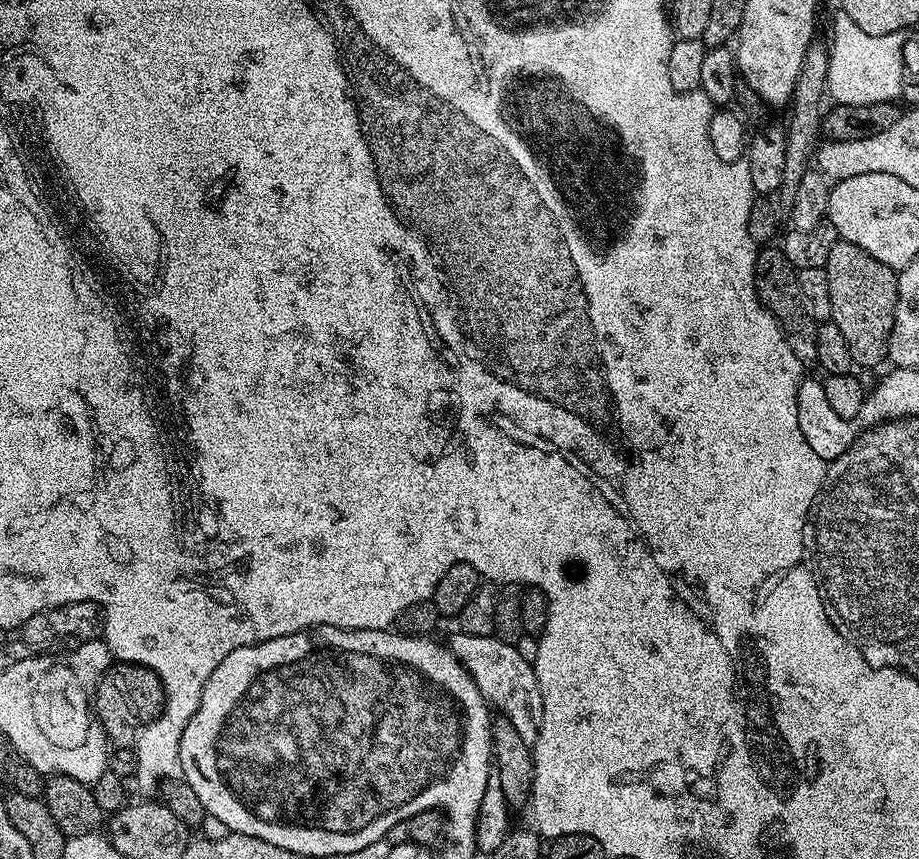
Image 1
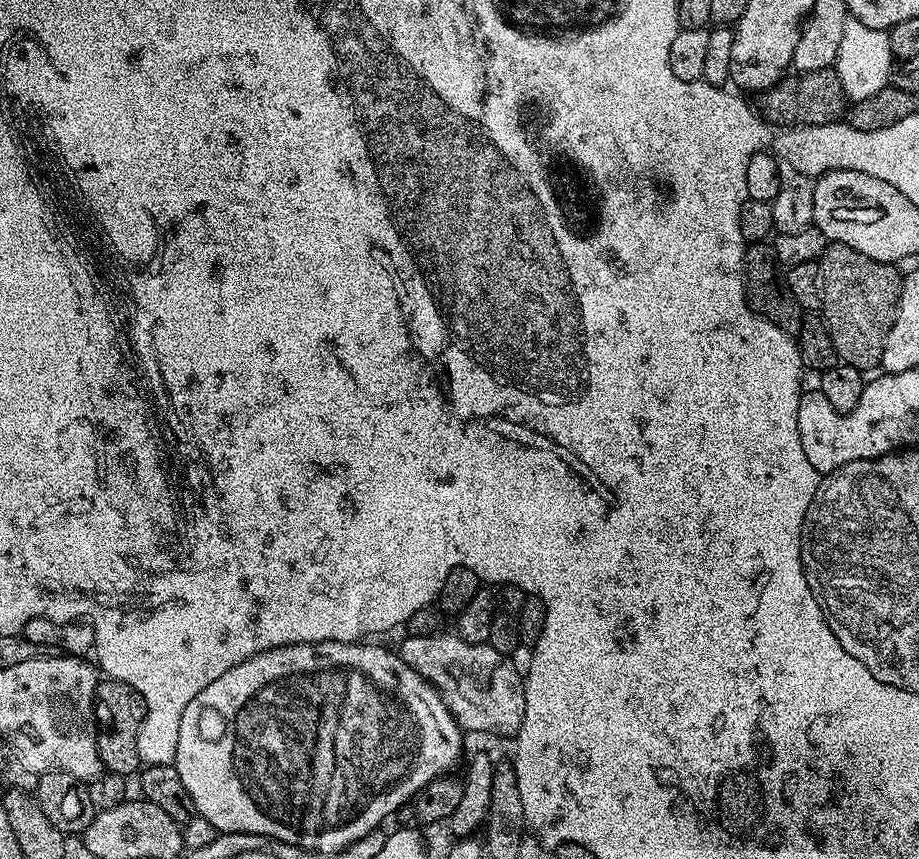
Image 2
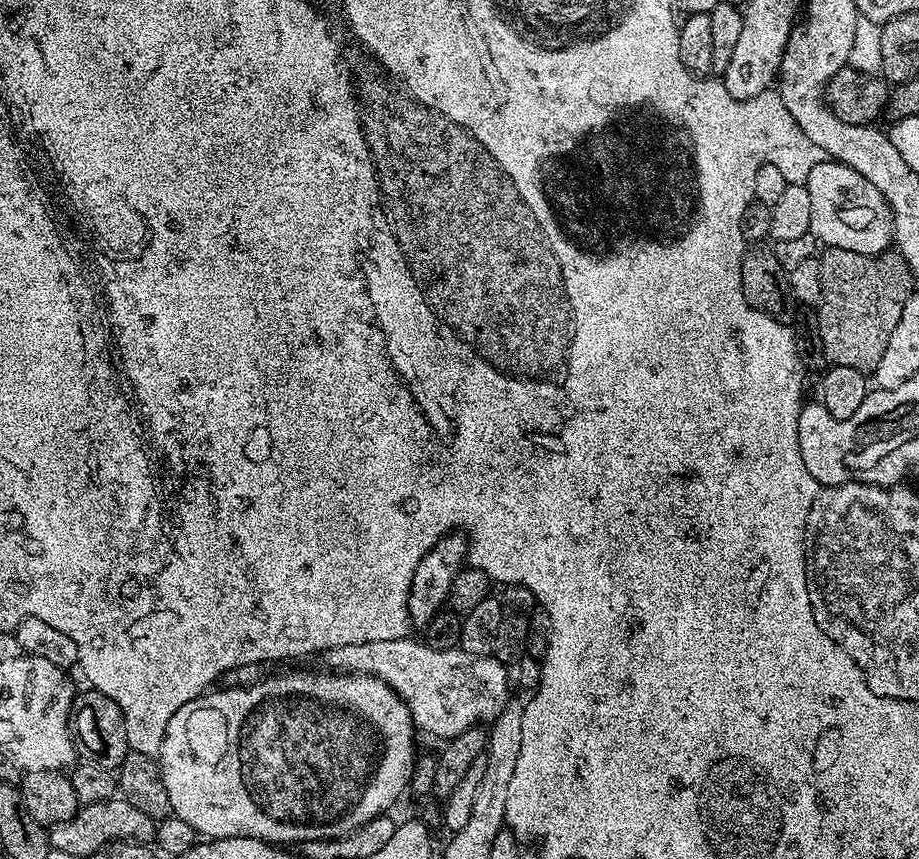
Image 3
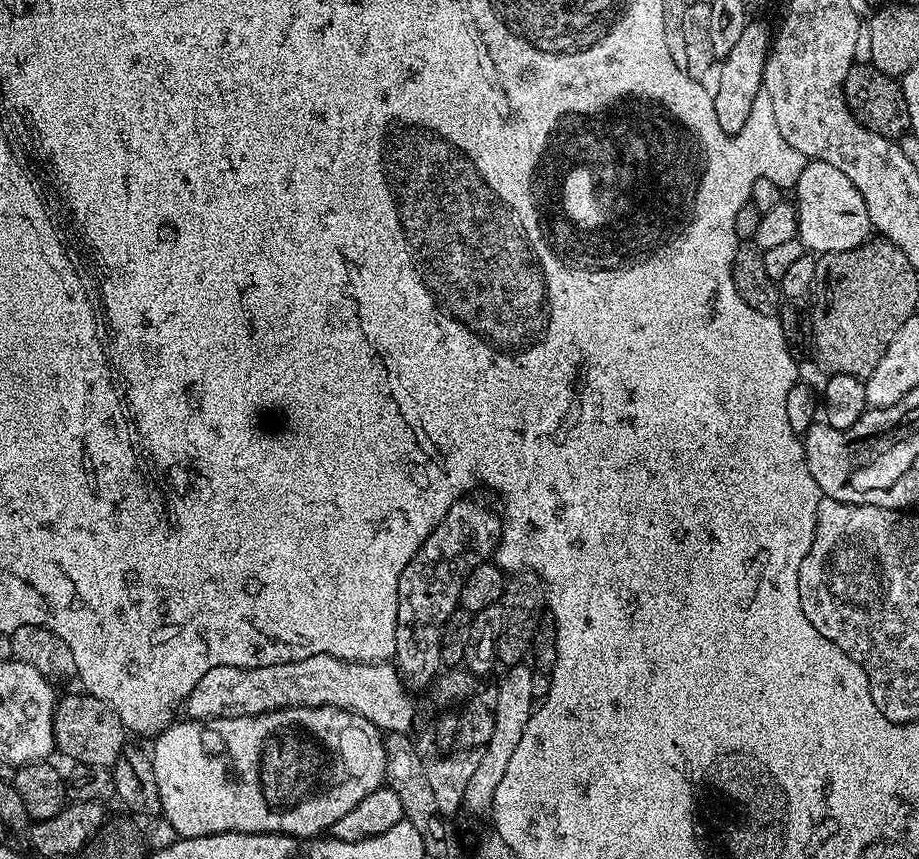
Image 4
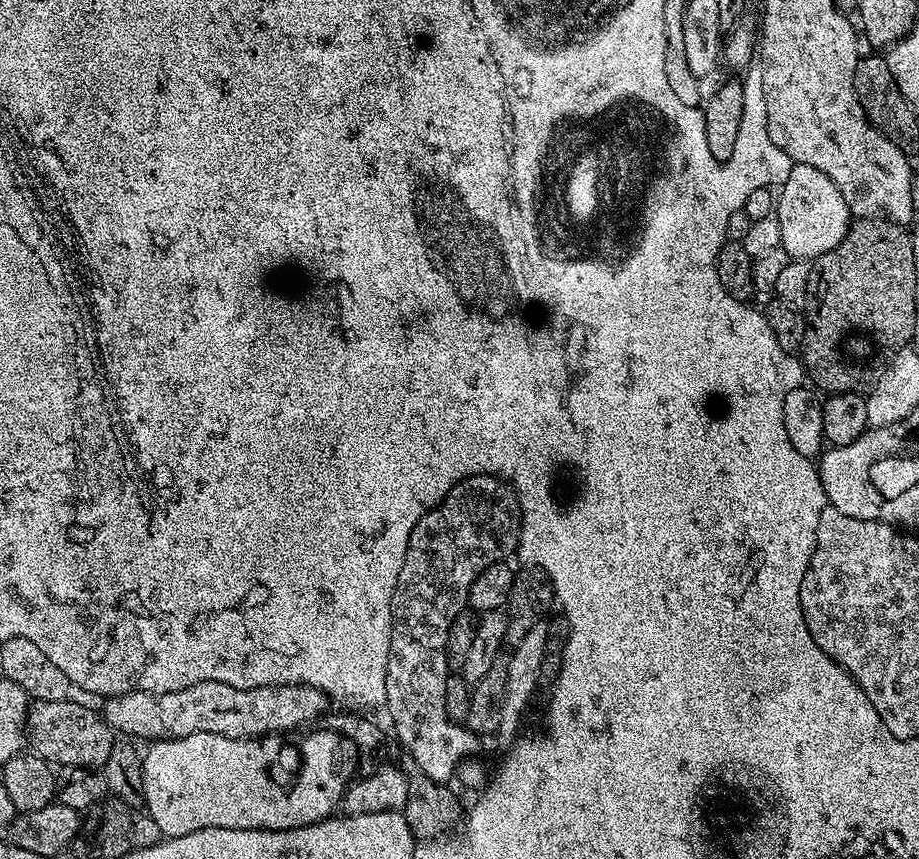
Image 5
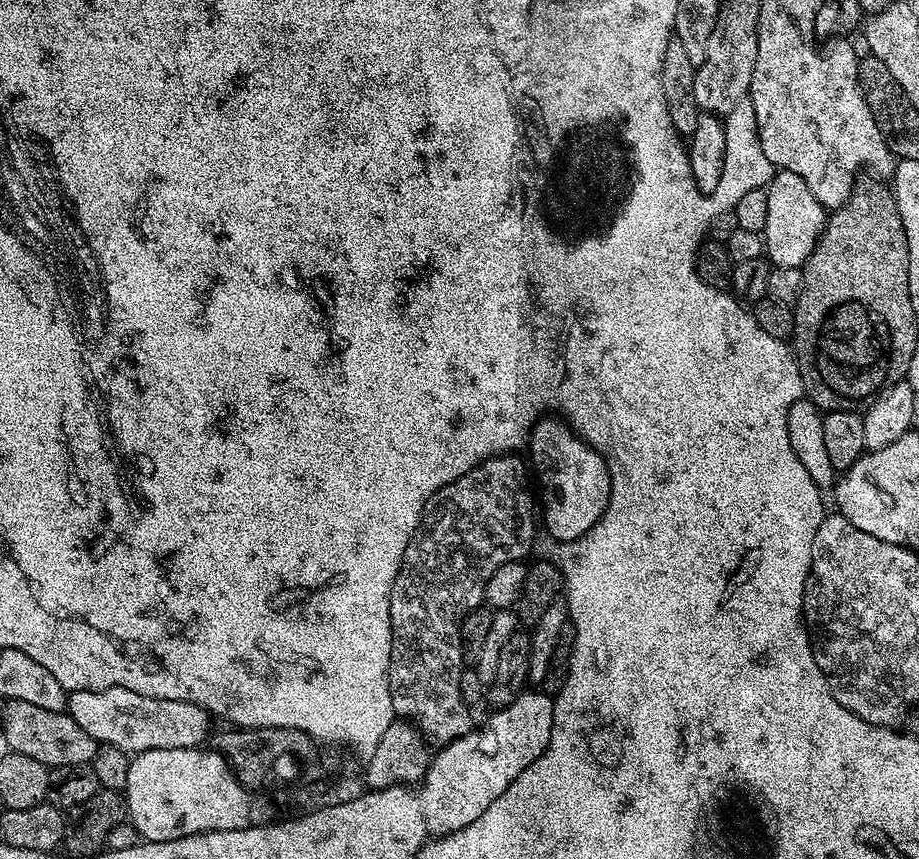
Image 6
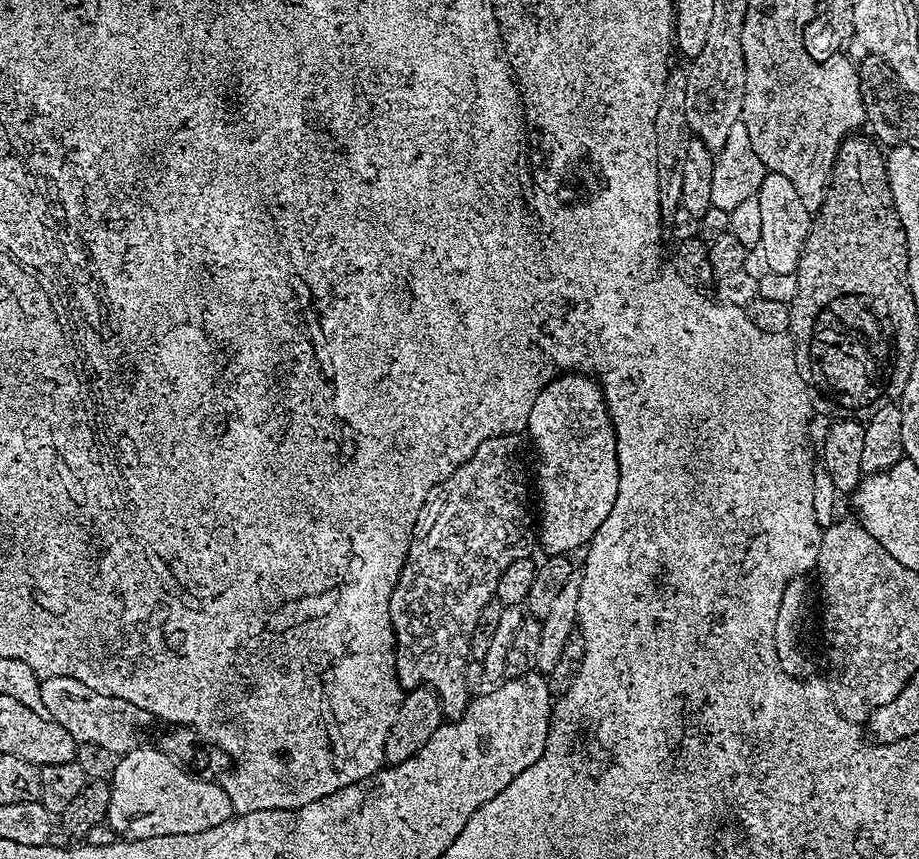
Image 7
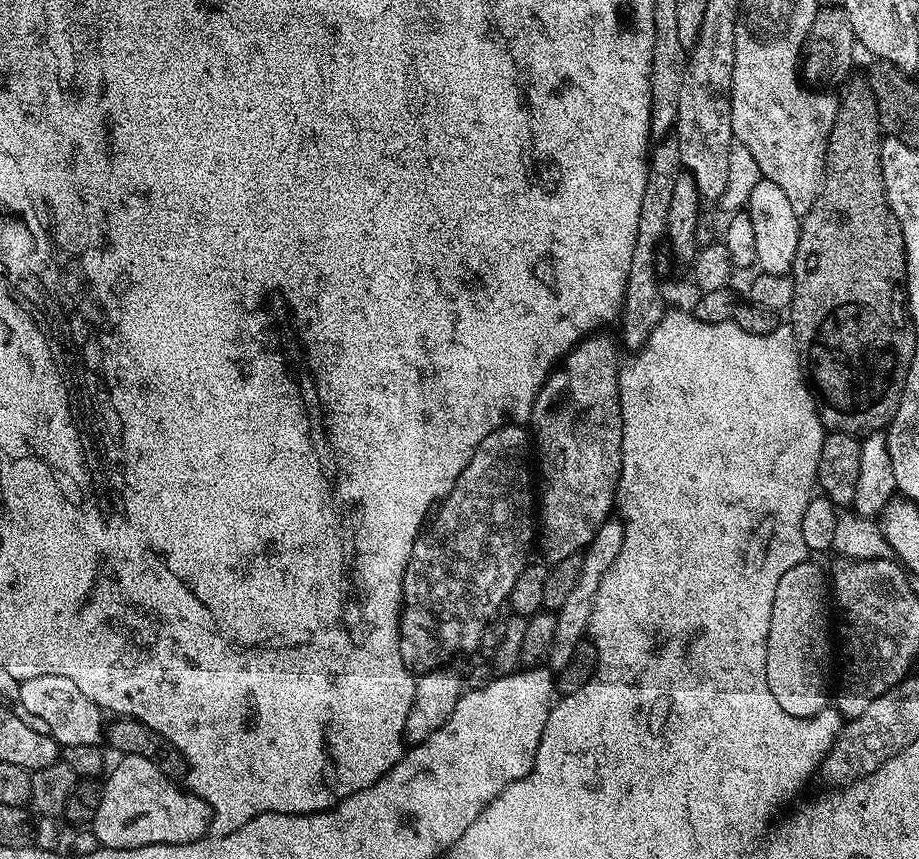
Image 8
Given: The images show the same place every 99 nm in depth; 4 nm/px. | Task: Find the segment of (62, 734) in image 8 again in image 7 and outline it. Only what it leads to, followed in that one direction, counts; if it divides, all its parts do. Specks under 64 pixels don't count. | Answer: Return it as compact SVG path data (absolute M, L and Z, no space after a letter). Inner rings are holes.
M50 676L40 681L44 712L62 726L62 730L70 730L77 745L93 744L106 746L106 750L123 754L137 747L136 735L150 723L146 710L126 702L122 698L114 698L106 694L98 694L98 690L90 690L76 678L65 676Z

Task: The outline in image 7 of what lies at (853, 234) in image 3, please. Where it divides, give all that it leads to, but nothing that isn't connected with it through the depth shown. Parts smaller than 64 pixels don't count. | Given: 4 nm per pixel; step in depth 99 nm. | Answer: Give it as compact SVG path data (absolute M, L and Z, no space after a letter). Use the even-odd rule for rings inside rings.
M765 171L764 181L754 197L754 203L762 209L762 238L759 251L764 252L763 267L774 274L795 272L808 231L812 228L813 213L802 202L798 190L794 190L794 182L777 172Z

